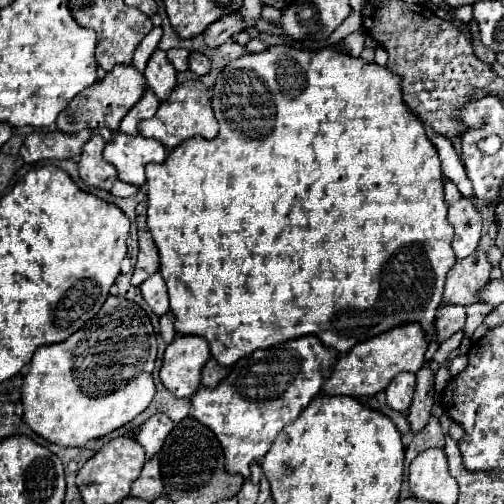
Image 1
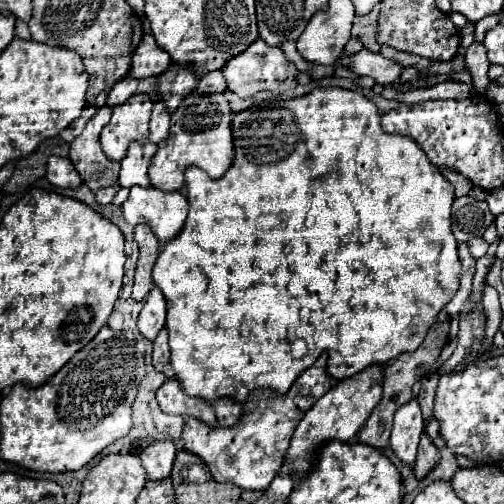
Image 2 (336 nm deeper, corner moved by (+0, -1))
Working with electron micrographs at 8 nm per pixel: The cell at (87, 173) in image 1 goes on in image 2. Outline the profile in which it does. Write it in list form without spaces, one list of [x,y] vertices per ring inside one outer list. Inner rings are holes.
[[[100,107],[96,115],[88,121],[86,129],[70,143],[70,161],[80,173],[82,181],[92,189],[98,191],[102,187],[110,187],[118,183],[120,163],[108,159],[100,149],[100,131],[110,121],[110,107]]]

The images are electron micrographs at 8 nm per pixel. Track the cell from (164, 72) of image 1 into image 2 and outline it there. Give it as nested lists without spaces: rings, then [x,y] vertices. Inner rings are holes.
[[[158,99],[154,103],[152,109],[152,119],[150,119],[150,141],[160,143],[162,139],[166,139],[170,131],[170,111],[166,111],[166,103],[162,99]]]

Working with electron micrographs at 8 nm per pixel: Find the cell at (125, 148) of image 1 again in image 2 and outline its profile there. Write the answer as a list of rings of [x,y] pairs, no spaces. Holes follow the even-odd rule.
[[[130,187],[128,199],[122,203],[122,217],[130,225],[146,223],[164,243],[172,239],[184,225],[188,201],[182,191],[162,191],[150,187]]]

